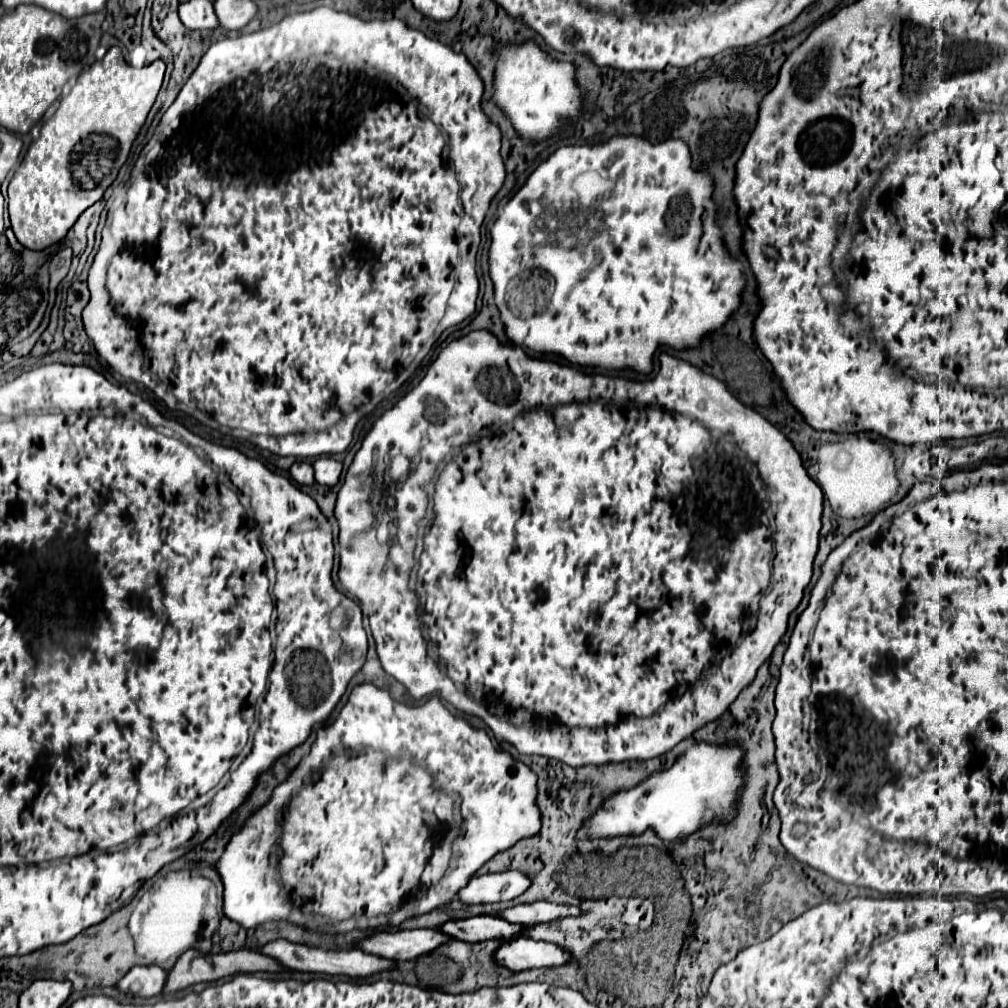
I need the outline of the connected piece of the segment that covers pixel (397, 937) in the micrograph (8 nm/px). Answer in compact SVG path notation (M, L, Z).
M399 930L399 932L379 932L359 942L359 946L369 954L403 962L427 954L451 940L453 938L449 934L443 934L441 930Z

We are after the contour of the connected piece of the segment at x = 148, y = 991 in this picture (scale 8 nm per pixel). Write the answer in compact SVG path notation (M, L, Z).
M135 966L125 974L125 978L117 986L127 994L151 998L163 992L165 980L167 980L167 970L159 966Z

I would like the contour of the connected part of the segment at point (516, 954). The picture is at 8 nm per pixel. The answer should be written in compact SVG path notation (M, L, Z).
M521 938L519 942L503 942L495 952L495 958L499 964L513 972L563 966L573 960L569 950L551 942L535 942L531 938Z

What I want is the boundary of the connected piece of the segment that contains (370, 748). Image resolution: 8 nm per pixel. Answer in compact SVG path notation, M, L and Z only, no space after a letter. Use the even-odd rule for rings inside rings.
M357 684L351 690L347 704L341 708L337 718L329 726L317 730L317 738L311 744L309 754L297 764L293 772L289 772L289 776L279 786L275 786L271 800L263 808L255 810L255 814L251 814L245 820L241 830L237 830L225 844L223 854L215 862L215 870L223 882L223 912L229 920L241 924L243 928L257 928L267 922L287 920L297 926L317 930L323 926L321 918L327 918L333 924L341 922L337 928L331 928L331 932L399 926L409 918L417 918L433 912L435 908L449 906L453 900L457 900L459 890L467 886L467 882L475 876L475 872L493 854L509 850L519 840L539 834L539 830L541 830L541 812L537 806L537 774L523 762L513 760L509 752L495 748L485 730L471 726L471 722L463 716L451 714L437 696L429 698L421 706L407 706L395 702L387 690L381 690L373 684ZM409 758L421 758L421 762L435 774L437 782L447 794L459 794L461 816L465 824L457 840L455 840L457 832L449 834L449 828L443 830L443 826L453 824L451 812L447 820L441 820L435 814L435 810L449 810L447 804L449 796L445 796L435 786L433 776L423 764ZM279 820L281 820L279 844L283 854L281 860L277 862L277 868L273 868L269 864L269 854L275 844L275 832L279 828ZM451 842L455 842L455 862L453 854L449 862L441 862L439 848L449 846L453 852ZM275 870L279 874L277 878L281 886L277 880L271 878ZM437 880L441 884L435 886L431 894L415 898L415 894L429 890L433 884L437 884ZM393 912L395 916L391 918L379 916L379 914L389 916Z

